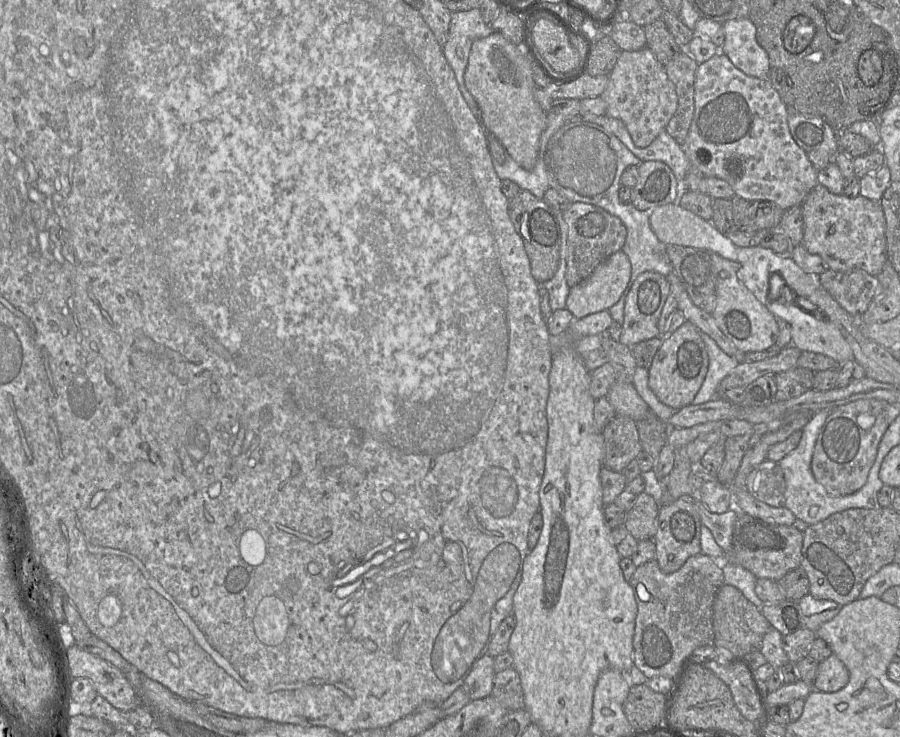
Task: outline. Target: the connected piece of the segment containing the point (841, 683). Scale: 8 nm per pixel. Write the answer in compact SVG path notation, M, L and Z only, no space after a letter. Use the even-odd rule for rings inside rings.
M832 654L819 662L817 675L812 685L814 690L832 693L844 688L848 682L848 669L835 654Z

